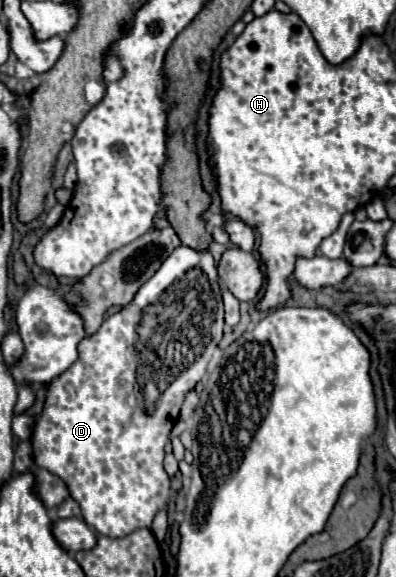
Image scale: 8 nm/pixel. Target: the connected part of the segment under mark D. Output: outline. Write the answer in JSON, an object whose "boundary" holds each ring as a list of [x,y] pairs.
{"boundary":[[[180,245],[172,251],[172,255],[162,263],[162,267],[156,271],[156,275],[146,281],[140,291],[136,293],[134,301],[128,303],[126,307],[122,307],[118,313],[114,313],[112,317],[108,317],[102,327],[98,329],[96,337],[86,337],[80,343],[80,357],[76,361],[76,365],[72,365],[72,369],[64,371],[60,377],[56,377],[48,389],[48,399],[42,411],[42,419],[48,421],[48,425],[36,425],[34,433],[32,433],[32,447],[34,447],[34,463],[42,469],[48,469],[50,473],[58,475],[60,479],[66,481],[70,495],[80,503],[82,509],[82,517],[84,521],[88,521],[88,525],[92,525],[92,529],[96,529],[98,533],[106,535],[106,537],[126,537],[136,529],[144,529],[150,527],[156,513],[160,513],[166,507],[166,501],[170,497],[170,479],[162,467],[162,459],[164,459],[164,445],[168,443],[170,431],[174,427],[174,423],[180,417],[180,407],[186,399],[186,395],[202,381],[202,377],[206,375],[208,363],[212,359],[212,353],[216,349],[216,345],[220,343],[224,333],[224,303],[222,303],[222,289],[220,289],[220,277],[214,265],[214,257],[208,251],[196,253],[196,249],[190,249],[186,245]]]}

